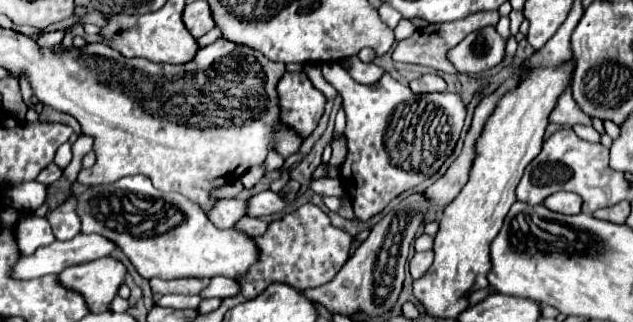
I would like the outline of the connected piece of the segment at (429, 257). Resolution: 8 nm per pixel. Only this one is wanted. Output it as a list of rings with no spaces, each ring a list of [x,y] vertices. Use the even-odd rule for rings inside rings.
[[[425,251],[425,253],[415,253],[413,259],[409,261],[409,271],[413,279],[419,279],[427,273],[427,269],[433,263],[433,251]]]

